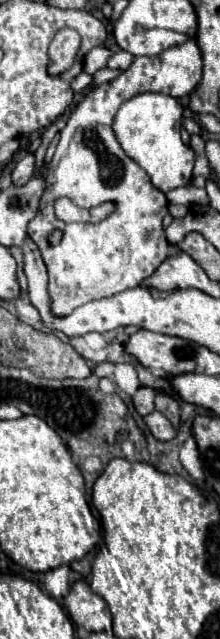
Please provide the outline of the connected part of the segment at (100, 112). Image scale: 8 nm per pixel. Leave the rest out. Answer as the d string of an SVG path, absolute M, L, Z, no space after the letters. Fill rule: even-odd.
M193 38L181 46L161 52L159 56L135 58L133 64L125 72L121 72L115 80L105 82L105 84L97 86L95 90L91 90L81 100L81 104L77 104L67 126L61 130L61 140L57 144L51 164L49 164L47 188L45 188L45 194L39 204L39 214L29 224L29 236L39 246L45 266L49 270L49 292L53 298L53 312L57 316L71 314L75 308L79 308L87 302L93 302L99 298L109 298L123 290L139 286L143 278L151 276L151 272L155 272L155 268L165 258L169 258L173 254L173 244L165 238L165 232L161 226L163 216L167 214L165 194L159 188L155 188L151 184L151 178L147 176L147 172L123 152L123 148L117 142L117 136L113 132L113 118L125 100L133 98L141 92L161 92L161 94L169 94L173 98L189 96L201 80L201 66L203 66L201 52ZM57 198L71 198L81 208L93 208L103 202L115 202L115 212L97 224L65 224L65 222L59 222L57 216L53 216L53 202ZM53 230L63 232L59 246L49 244L49 234Z

